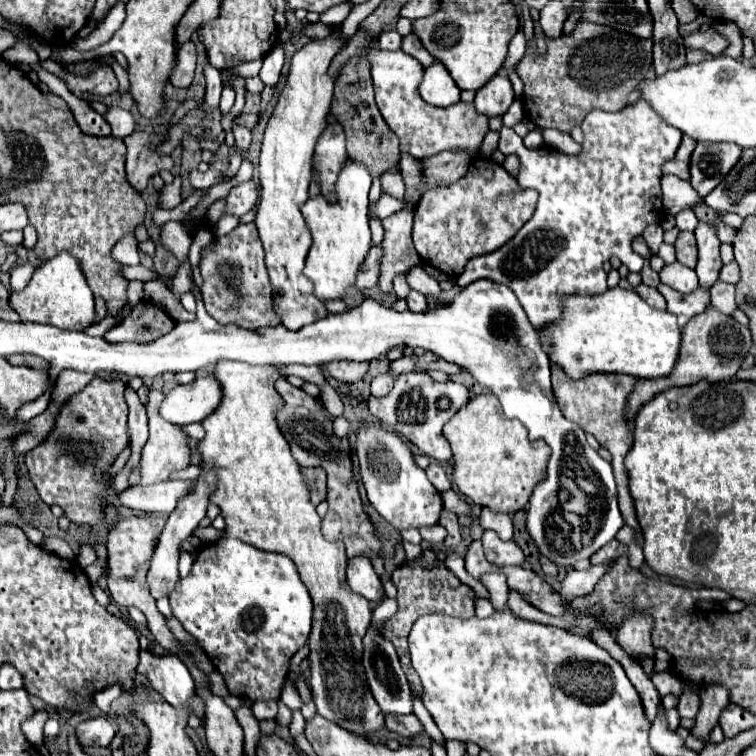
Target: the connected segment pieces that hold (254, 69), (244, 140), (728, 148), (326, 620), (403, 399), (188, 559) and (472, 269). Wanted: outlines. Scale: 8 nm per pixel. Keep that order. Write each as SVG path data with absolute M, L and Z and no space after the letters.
M262 58L257 61L243 63L242 65L239 65L236 68L225 70L222 72L221 78L223 81L225 81L226 79L230 78L230 75L238 75L244 78L255 77L259 75L258 73L261 67L262 67Z
M234 123L234 125L232 125L232 133L234 133L234 137L236 137L236 147L238 147L238 149L248 149L248 145L252 143L252 133L250 133L250 129Z
M700 141L692 153L690 185L700 197L706 197L734 167L742 147L734 143Z
M218 361L214 369L214 377L222 387L222 401L214 413L210 413L202 427L206 431L204 439L198 441L200 465L206 471L216 473L216 487L210 493L210 503L220 507L222 517L226 519L226 537L236 537L256 549L266 549L272 553L288 555L300 573L302 583L310 591L314 601L314 621L312 633L308 639L310 645L310 689L318 713L328 721L338 723L340 727L368 737L384 727L384 715L378 709L370 689L366 689L366 675L362 669L362 637L370 623L372 611L370 603L356 595L346 585L346 553L342 541L326 541L320 531L320 515L316 513L314 503L310 501L310 487L306 485L306 477L302 477L300 465L290 455L288 441L278 429L276 415L282 405L282 397L276 391L274 383L278 379L286 379L286 373L280 367L264 365L254 367L238 361Z
M400 373L394 381L392 391L386 397L370 395L368 409L382 425L390 427L396 435L414 443L428 457L444 463L452 459L452 449L442 435L442 427L460 411L462 405L468 403L468 399L470 393L462 383L438 383L428 373Z
M181 552L178 564L180 579L186 577L193 565L193 558L189 552Z
M644 99L618 113L592 109L584 123L584 151L580 155L564 155L552 147L540 149L526 149L522 137L514 133L514 129L502 127L500 129L500 143L498 149L504 155L516 155L520 159L520 171L516 181L522 189L536 189L538 191L538 205L532 219L500 249L474 257L466 263L462 275L456 277L456 285L466 287L478 279L490 279L510 287L520 305L524 307L530 323L534 327L544 327L556 321L562 315L564 305L560 305L564 295L600 295L608 289L606 273L602 263L610 257L618 257L630 272L640 273L644 267L644 259L636 254L631 247L632 239L642 235L644 227L652 221L662 219L662 191L660 191L660 167L674 157L682 133L672 125L666 125Z

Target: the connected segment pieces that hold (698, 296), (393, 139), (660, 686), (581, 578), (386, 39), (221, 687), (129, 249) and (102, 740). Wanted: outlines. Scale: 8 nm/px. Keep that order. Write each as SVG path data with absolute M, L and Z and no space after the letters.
M660 285L660 293L668 303L668 311L678 315L680 327L684 327L694 315L702 313L710 305L710 289L702 289L702 287L698 287L694 293L684 295L666 285Z
M364 49L360 53L360 57L354 57L344 69L342 69L342 77L336 79L336 87L334 87L334 101L332 101L332 113L338 119L336 109L340 109L340 105L344 107L344 133L346 133L346 143L348 143L348 155L352 161L358 161L362 165L366 165L366 169L370 171L372 179L380 179L386 171L390 169L398 169L400 163L400 151L398 151L398 137L390 131L390 127L386 125L386 121L382 119L376 103L374 103L374 89L372 89L372 79L370 79L370 69L366 63L366 51Z
M662 671L662 673L652 673L652 681L656 685L656 689L664 695L664 693L674 693L676 697L680 697L682 693L682 683L678 677L674 677L670 671Z
M606 561L600 565L592 565L590 569L578 571L578 569L568 569L568 575L562 579L562 597L566 599L568 595L582 597L586 593L592 593L594 585L606 575L606 569L610 569L614 561Z
M396 29L384 31L384 33L380 33L380 37L378 37L378 45L380 45L380 49L396 51L396 49L402 47L402 35L400 35Z
M212 671L208 677L210 677L210 685L212 685L214 693L218 693L222 697L230 697L230 693L226 689L226 683L224 683L224 677L218 671Z
M130 231L128 235L124 235L112 249L112 257L124 265L138 265L140 257L138 257L138 241L134 237L134 233Z
M94 717L94 719L86 719L82 723L78 723L76 727L76 735L80 745L84 747L108 747L110 741L116 735L114 723L108 717Z

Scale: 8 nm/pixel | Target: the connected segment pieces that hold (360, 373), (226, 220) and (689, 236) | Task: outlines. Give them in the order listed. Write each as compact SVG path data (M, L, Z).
M340 361L340 363L332 363L330 367L326 367L326 371L342 381L342 383L354 383L360 381L369 369L368 362Z
M223 216L217 222L215 230L214 230L214 237L219 238L223 235L228 234L231 232L235 227L238 226L240 218L236 216Z
M682 231L682 233L678 235L674 247L676 247L676 259L678 259L682 265L694 269L694 267L696 267L696 253L698 253L698 251L696 251L694 233L692 233L692 231Z

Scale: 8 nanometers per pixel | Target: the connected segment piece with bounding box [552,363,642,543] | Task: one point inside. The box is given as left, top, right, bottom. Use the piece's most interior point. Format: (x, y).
(598, 403)

